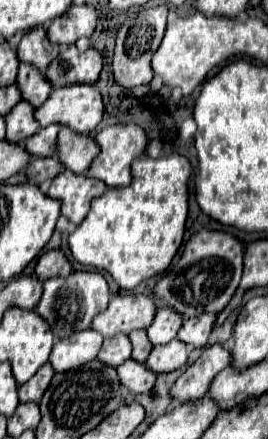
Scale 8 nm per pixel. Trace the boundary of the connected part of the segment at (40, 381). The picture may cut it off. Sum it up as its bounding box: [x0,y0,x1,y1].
[19,364,53,404]

